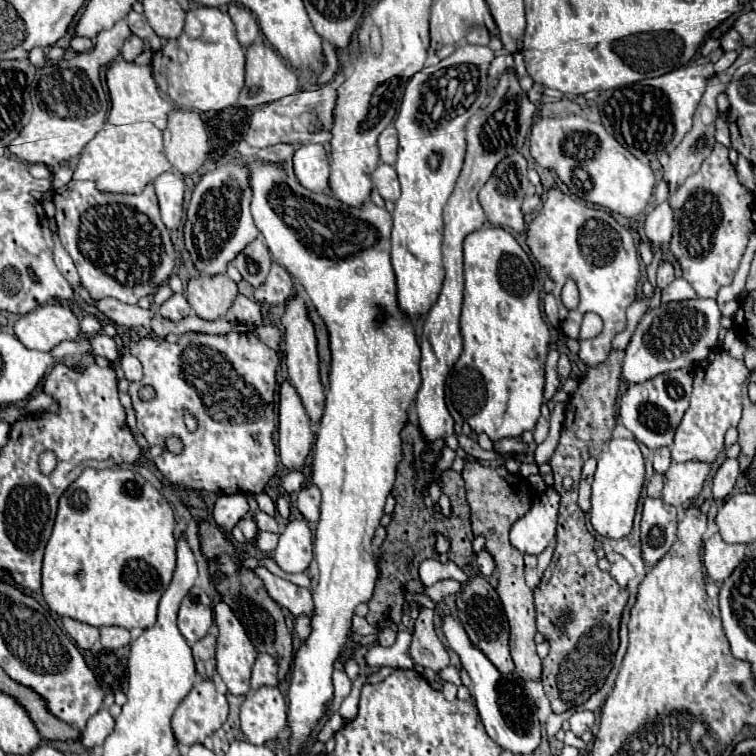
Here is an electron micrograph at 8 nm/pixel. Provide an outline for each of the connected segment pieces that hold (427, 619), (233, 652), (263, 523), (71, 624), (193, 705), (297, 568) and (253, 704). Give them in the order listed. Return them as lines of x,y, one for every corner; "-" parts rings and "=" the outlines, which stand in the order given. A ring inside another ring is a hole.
422,609
416,623
414,623
410,655
418,665
428,667
428,669
438,673
450,665
450,659
448,659
446,647
438,641
436,633
434,633
432,621
434,621
434,611
=
224,601
214,605
214,621
218,625
218,673
232,695
246,695
250,691
250,673
256,661
256,647
246,637
242,623
=
258,511
254,519
256,519
256,523
258,523
258,529
260,529
260,531
272,531
272,533
276,533
276,531
278,531
278,525
276,525
274,517
270,517
270,515
266,515
266,513
=
64,617
62,623
64,623
66,633
76,641
76,645
78,645
80,649
92,649
92,645
94,645
94,643
98,641
98,637
100,637
100,633
98,633
96,627
86,625
86,623
80,623
80,621
76,621
76,619
=
198,681
184,697
172,717
172,731
178,745
204,743
206,737
216,733
228,717
228,701
214,689
214,683
=
290,521
280,535
274,561
286,573
304,573
312,561
312,533
306,521
=
260,687
254,695
248,693
242,709
240,709
242,733
252,745
264,745
268,741
276,741
278,735
286,729
286,699
278,691
278,687

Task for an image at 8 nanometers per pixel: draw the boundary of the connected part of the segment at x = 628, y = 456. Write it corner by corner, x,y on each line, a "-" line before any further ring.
612,439
606,445
604,453
598,457
598,469
592,481
590,523
598,535
608,539
624,539
632,533
634,513
636,513
642,485
644,485
644,459
642,459
638,443
634,439

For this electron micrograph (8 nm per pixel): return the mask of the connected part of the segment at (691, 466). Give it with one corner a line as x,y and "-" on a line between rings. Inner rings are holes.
702,461
672,463
670,469
664,473
662,499
674,507
680,507
680,505
692,501
702,491
702,485
704,485
704,479
708,477
708,473
710,473
710,463
702,463

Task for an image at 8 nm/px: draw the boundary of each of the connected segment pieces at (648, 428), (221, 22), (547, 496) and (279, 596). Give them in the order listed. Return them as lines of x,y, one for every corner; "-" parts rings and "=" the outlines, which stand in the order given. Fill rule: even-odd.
688,369
668,371
650,381
628,385
626,393
620,399
618,413
620,413
624,427
628,431
632,431
634,439
644,443
650,451
654,451
654,449
666,447
674,441
676,427
680,425
680,421
688,409
690,393
692,393
692,373
=
199,6
186,13
186,25
180,37
170,39
164,49
152,57
152,71
158,87
178,107
196,111
222,111
235,107
244,85
246,57
236,39
236,29
228,13
216,7
=
550,485
540,497
532,503
530,511
520,517
510,531
510,541
520,553
538,555
542,553
556,535
556,517
558,517
560,497
=
264,566
254,569
255,573
262,579
268,595
282,607
286,607
294,617
306,615
310,617
310,613
314,613
314,601
312,601
312,593
308,589
302,589
286,579
280,579
272,574

